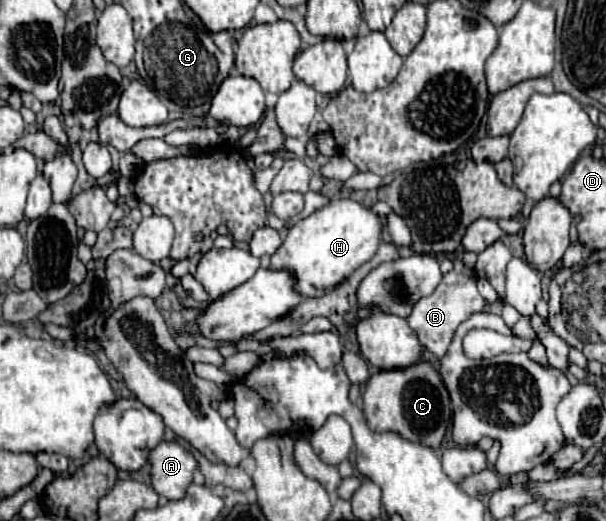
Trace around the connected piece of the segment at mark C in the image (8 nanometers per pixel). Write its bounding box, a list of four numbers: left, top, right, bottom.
[362,361,452,449]

